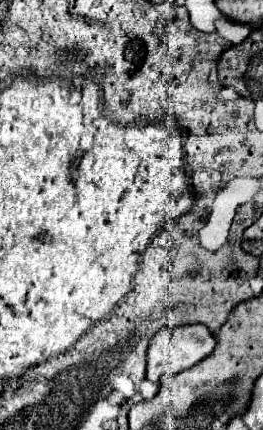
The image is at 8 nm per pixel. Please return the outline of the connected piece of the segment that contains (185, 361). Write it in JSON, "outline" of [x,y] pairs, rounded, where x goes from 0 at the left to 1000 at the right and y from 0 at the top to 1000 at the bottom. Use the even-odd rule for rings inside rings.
{"outline":[[[700,756],[669,765],[616,765],[593,774],[563,807],[563,849],[555,849],[555,881],[601,891],[616,872],[662,872],[684,867],[776,830],[791,830],[821,807],[814,779],[791,770],[783,756]]]}

